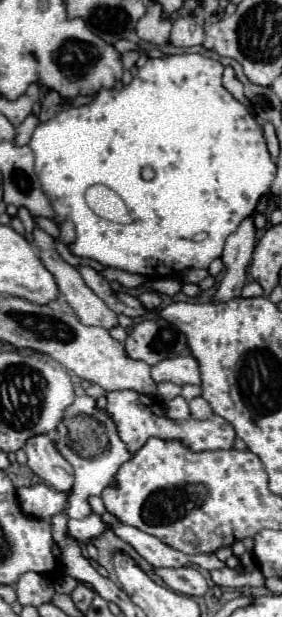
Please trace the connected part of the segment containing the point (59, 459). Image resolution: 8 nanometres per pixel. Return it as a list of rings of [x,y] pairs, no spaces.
[[[36,435],[28,439],[24,451],[28,455],[28,467],[50,487],[62,493],[68,493],[72,489],[74,469],[70,469],[70,463],[58,453],[48,435]]]

